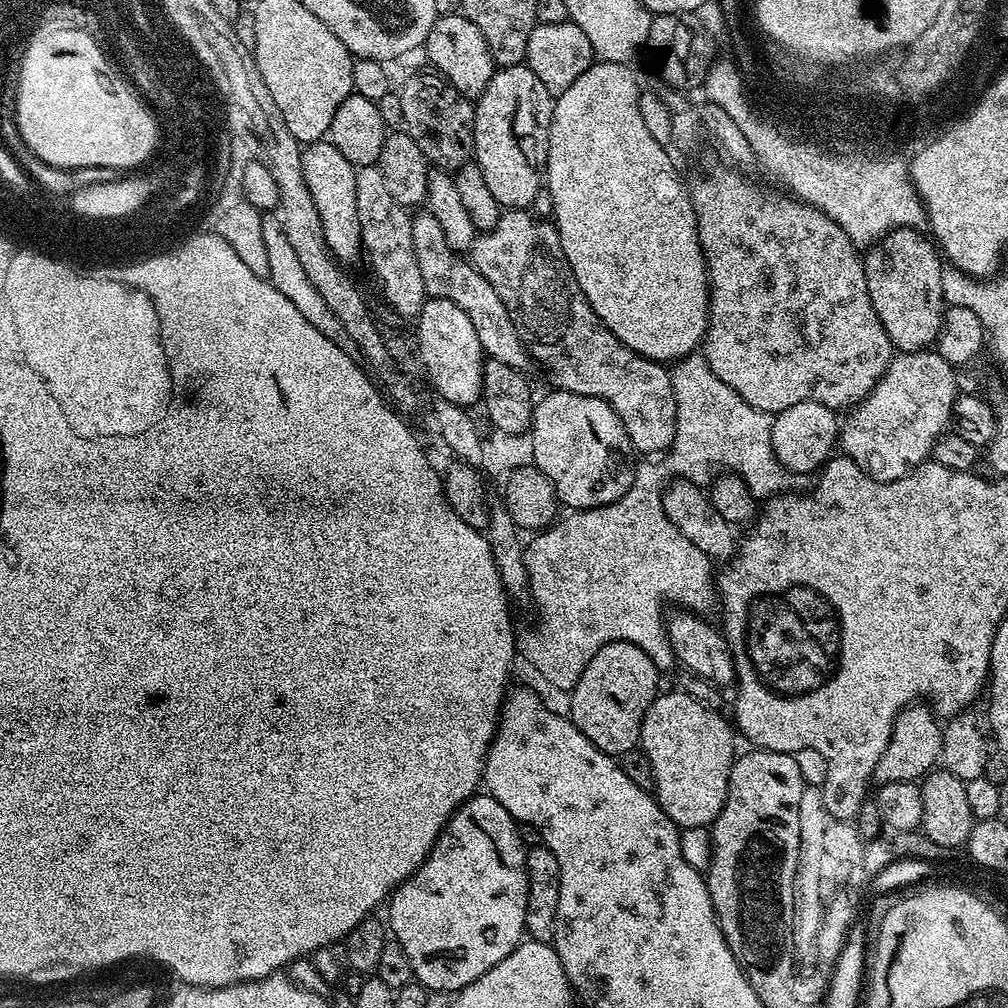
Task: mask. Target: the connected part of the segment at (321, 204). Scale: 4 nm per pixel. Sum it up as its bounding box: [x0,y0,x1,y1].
[301,142,362,262]

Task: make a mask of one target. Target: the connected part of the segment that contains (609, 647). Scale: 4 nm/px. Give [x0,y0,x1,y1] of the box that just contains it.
[570,642,662,756]

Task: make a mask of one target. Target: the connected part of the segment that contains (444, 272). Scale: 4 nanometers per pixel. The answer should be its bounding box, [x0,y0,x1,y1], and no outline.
[412,210,530,369]

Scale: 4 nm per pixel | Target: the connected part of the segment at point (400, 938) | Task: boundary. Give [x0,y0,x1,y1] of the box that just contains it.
[386,794,528,994]

